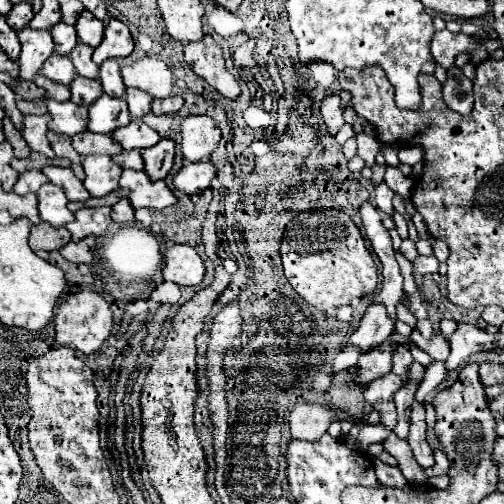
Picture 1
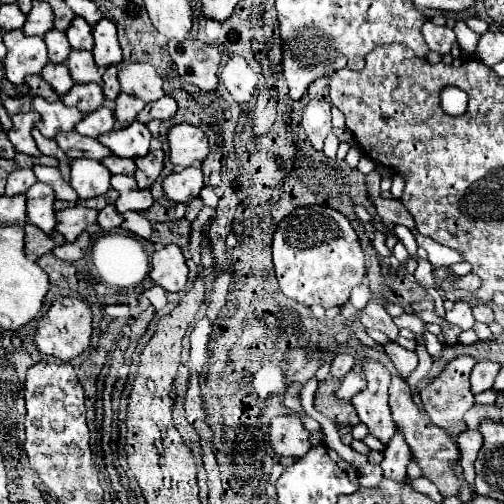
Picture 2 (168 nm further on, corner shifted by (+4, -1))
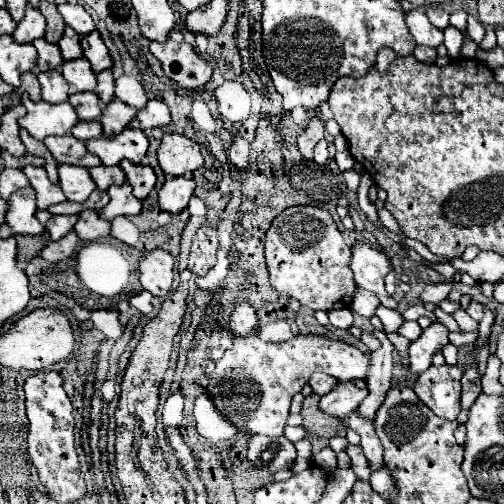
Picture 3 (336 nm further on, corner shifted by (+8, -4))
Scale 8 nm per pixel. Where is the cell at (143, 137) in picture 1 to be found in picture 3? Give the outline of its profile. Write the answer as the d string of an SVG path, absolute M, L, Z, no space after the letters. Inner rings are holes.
M124 129L114 139L98 137L90 139L86 143L86 149L100 157L102 165L118 165L122 159L128 159L132 163L142 163L146 151L148 151L148 139L140 129Z

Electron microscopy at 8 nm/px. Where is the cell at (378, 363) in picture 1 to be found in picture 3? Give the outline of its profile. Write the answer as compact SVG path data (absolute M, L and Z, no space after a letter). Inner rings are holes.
M364 379L338 383L328 395L320 399L320 411L334 419L344 419L364 401L366 395L368 395L368 387Z

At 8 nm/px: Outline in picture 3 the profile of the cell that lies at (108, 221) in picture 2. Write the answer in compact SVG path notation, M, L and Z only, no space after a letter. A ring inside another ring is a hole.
M88 209L88 211L82 211L78 217L80 219L74 225L74 233L82 241L98 241L98 239L104 239L110 235L110 221L100 219L96 211Z

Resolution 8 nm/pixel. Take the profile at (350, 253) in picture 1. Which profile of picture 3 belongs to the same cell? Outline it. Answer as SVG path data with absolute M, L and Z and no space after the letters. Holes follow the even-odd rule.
M312 205L288 207L270 225L266 233L266 263L274 289L286 293L299 303L316 311L342 309L350 305L356 293L356 283L348 267L352 259L350 245L346 245L332 215L326 209Z

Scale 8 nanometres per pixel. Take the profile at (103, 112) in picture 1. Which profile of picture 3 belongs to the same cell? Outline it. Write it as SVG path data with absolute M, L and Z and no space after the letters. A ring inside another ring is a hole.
M78 121L72 127L72 135L80 141L88 141L88 139L96 139L102 135L102 125L98 121Z

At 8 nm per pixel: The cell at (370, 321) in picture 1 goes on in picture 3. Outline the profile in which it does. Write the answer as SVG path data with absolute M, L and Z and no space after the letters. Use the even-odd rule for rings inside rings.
M314 373L312 377L310 377L310 381L308 381L308 385L312 387L312 393L316 393L316 395L326 395L334 385L336 385L338 381L334 379L334 377L330 377L330 375L324 375L324 373Z

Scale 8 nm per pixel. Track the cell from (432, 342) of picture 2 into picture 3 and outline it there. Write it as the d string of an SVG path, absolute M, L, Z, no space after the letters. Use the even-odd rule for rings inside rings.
M408 321L408 323L404 323L404 325L398 329L398 333L400 333L400 335L404 335L406 339L414 341L414 339L418 339L418 337L422 335L422 329L420 329L418 321Z

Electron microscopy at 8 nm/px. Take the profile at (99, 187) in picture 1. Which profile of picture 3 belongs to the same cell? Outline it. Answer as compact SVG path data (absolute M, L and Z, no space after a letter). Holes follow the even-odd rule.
M58 165L58 175L60 175L60 187L68 201L82 203L96 189L96 183L92 181L90 173L76 165Z

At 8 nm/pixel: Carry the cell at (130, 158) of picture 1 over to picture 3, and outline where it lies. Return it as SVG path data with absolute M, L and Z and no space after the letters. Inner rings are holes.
M106 165L92 167L90 175L92 175L92 179L100 191L106 191L110 185L124 185L126 183L124 171L118 165L114 165L114 167L106 167Z

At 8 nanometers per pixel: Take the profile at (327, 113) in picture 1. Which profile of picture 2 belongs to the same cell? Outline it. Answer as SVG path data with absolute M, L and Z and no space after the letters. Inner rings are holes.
M310 100L302 114L302 126L316 150L322 150L324 138L332 132L330 104L322 100Z

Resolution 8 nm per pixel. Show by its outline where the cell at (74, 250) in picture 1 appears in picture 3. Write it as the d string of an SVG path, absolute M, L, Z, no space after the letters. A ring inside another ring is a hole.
M70 231L68 235L64 235L60 241L50 241L42 251L40 251L40 257L50 261L50 263L58 263L62 259L68 259L74 249L78 245L78 237L74 231Z

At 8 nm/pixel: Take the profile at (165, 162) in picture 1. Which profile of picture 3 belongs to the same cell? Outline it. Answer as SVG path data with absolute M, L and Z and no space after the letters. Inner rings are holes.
M122 161L120 163L122 171L126 173L126 179L128 183L132 185L134 189L134 195L138 199L146 199L148 193L154 189L156 185L156 175L152 171L152 167L146 167L146 165L132 165L130 161Z

